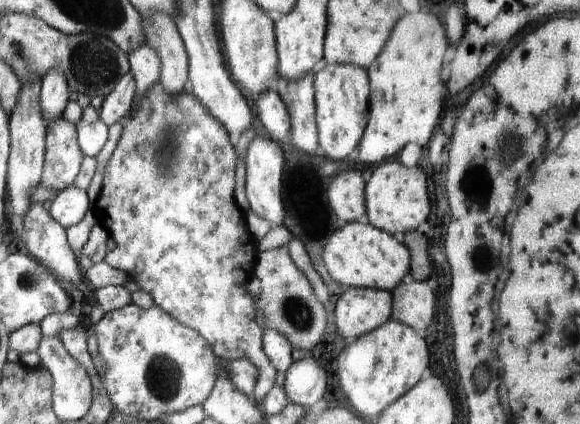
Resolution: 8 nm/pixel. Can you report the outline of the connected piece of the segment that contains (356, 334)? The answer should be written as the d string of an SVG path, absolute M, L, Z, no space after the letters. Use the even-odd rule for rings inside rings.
M349 287L337 300L335 326L340 336L352 341L389 322L392 312L389 291Z

